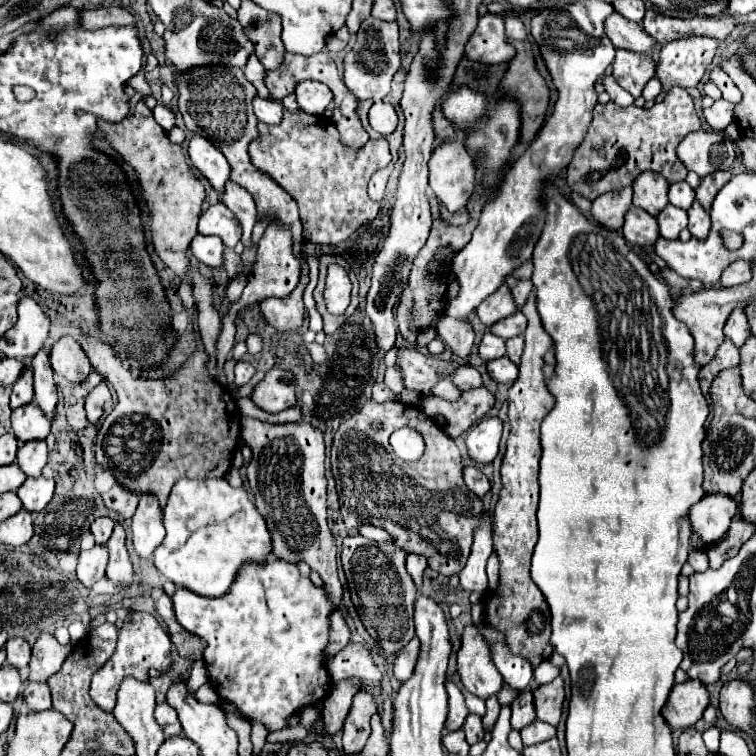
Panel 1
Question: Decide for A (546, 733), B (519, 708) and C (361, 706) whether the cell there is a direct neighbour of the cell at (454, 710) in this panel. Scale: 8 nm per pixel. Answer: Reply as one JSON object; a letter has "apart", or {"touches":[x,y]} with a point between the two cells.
{"A":"apart","B":"apart","C":"apart"}

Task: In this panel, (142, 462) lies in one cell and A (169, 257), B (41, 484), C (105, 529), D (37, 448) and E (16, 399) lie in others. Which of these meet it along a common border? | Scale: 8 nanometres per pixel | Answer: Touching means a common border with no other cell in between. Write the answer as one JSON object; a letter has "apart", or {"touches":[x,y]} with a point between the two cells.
{"A":{"touches":[206,367]},"B":"apart","C":"apart","D":"apart","E":"apart"}

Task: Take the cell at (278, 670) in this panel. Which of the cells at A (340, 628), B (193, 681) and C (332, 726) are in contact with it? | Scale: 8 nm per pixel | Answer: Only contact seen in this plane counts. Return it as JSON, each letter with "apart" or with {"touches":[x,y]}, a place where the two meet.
{"A":{"touches":[328,635]},"B":{"touches":[206,669]},"C":{"touches":[328,693]}}

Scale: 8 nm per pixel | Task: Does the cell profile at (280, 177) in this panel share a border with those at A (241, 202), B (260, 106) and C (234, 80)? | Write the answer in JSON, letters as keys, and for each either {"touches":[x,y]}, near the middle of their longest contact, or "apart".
{"A":"apart","B":{"touches":[272,123]},"C":{"touches":[273,179]}}

